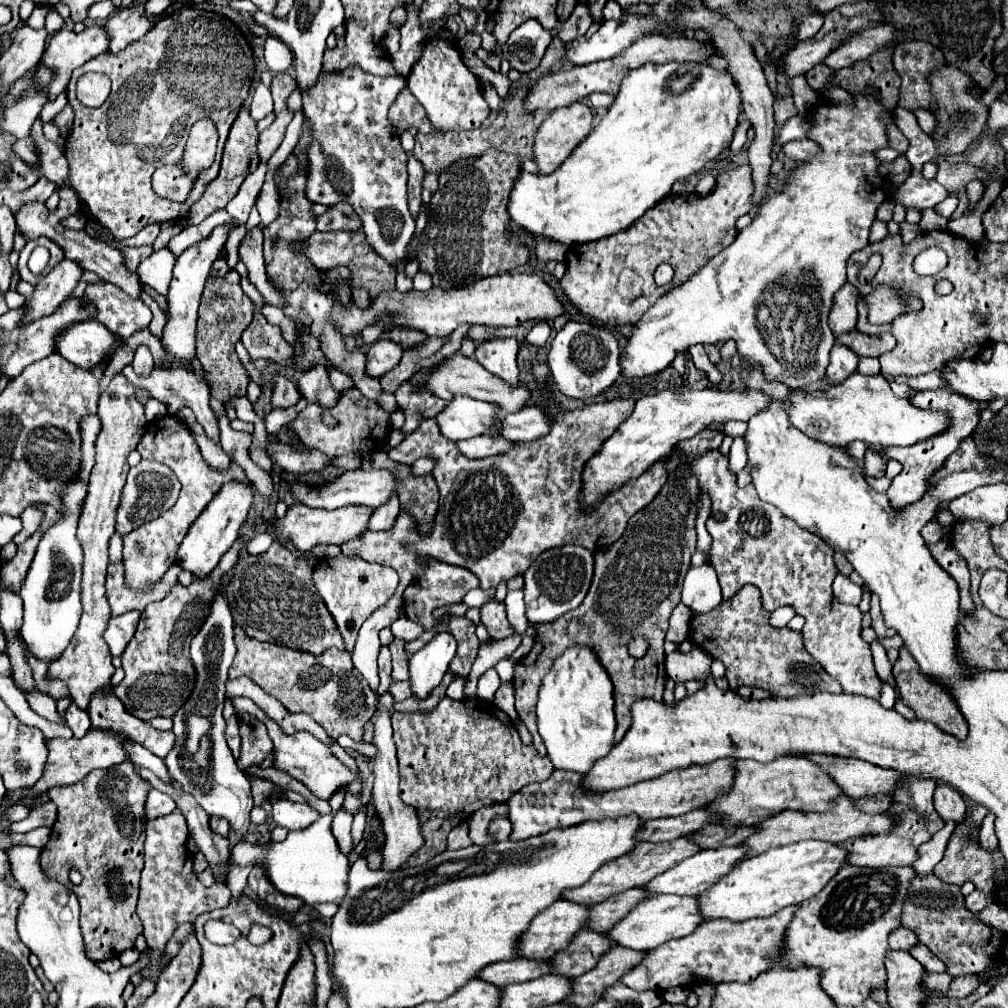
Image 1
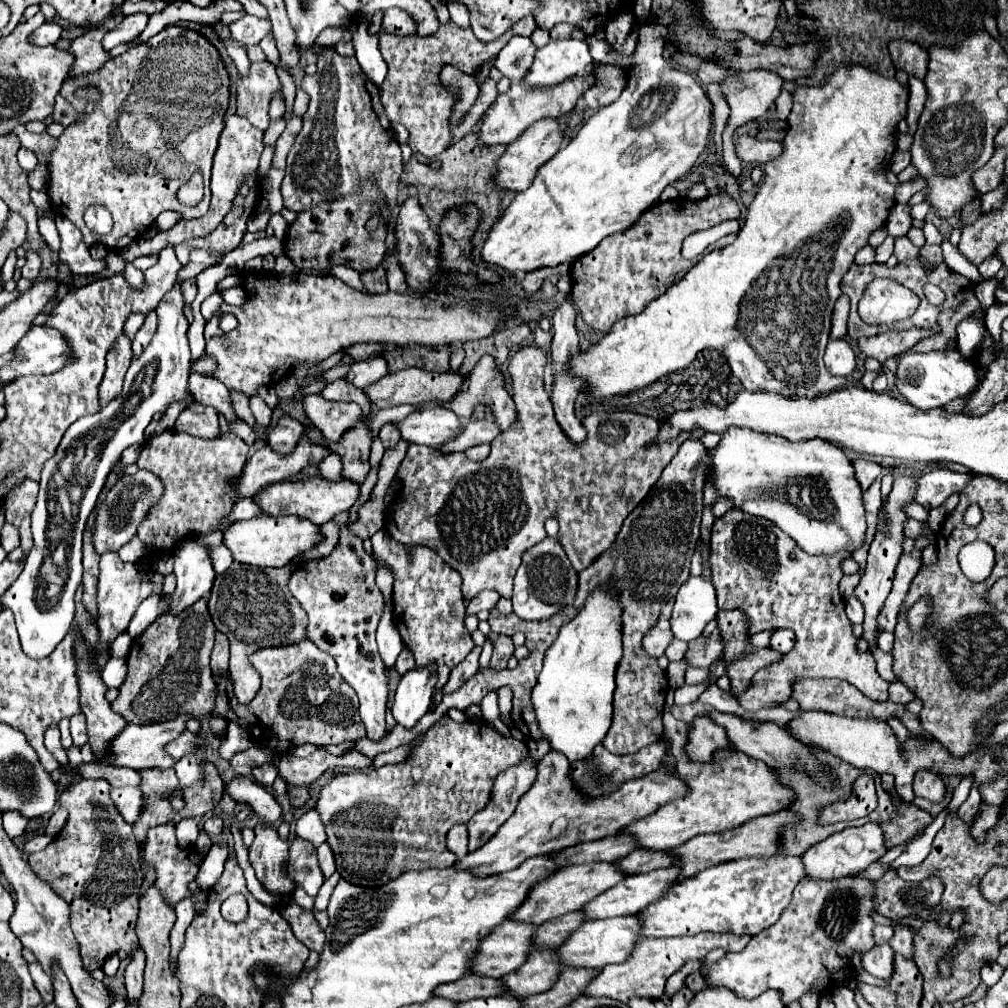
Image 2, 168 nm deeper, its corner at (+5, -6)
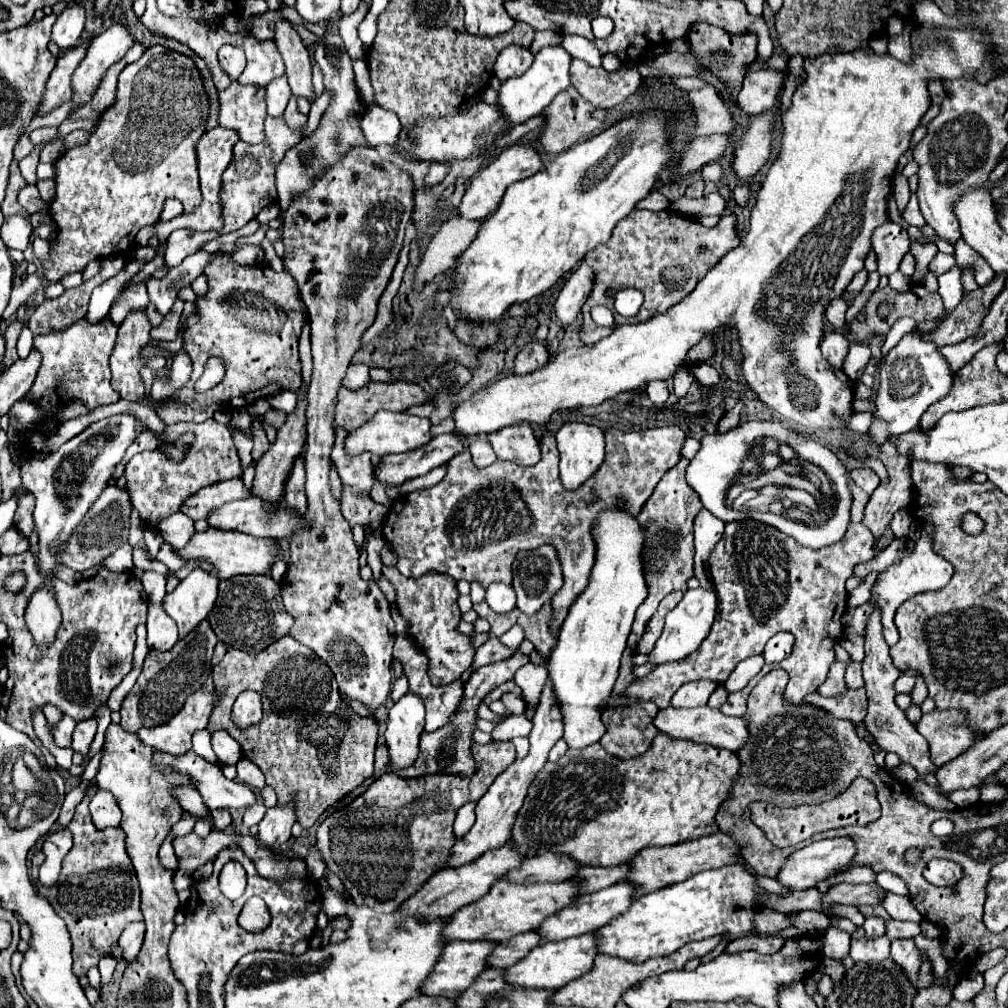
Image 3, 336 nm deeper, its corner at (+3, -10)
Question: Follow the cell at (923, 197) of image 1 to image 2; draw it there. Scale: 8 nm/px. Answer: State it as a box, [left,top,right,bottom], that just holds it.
[887,205,911,239]

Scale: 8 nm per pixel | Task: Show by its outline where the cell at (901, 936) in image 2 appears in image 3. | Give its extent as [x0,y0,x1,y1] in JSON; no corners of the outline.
[887,919,921,941]

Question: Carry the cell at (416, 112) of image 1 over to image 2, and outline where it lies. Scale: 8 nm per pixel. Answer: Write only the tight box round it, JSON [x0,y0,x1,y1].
[379,15,535,157]

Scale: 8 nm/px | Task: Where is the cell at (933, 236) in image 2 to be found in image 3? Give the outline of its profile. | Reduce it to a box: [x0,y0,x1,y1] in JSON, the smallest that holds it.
[929,253,955,275]

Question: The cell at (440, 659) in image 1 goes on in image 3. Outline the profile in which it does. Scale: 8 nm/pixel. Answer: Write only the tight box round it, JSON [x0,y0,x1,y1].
[385,691,425,767]

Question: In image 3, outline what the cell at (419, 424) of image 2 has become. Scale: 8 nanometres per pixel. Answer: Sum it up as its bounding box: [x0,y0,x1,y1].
[345,411,433,455]

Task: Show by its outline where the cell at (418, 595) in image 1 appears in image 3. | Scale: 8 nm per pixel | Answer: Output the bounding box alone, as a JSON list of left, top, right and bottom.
[383,565,475,685]

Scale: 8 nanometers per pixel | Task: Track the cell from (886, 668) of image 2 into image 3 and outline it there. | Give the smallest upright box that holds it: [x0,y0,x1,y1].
[911,676,928,706]

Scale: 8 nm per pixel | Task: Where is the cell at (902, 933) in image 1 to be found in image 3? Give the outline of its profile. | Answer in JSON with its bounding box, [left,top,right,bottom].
[865,917,887,939]

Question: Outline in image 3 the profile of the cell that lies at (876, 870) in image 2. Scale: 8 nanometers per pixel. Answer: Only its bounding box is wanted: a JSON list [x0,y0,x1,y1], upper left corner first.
[757,875,792,895]

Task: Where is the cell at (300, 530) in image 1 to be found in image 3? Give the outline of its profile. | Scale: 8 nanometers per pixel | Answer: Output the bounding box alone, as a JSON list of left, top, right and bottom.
[177,529,281,579]

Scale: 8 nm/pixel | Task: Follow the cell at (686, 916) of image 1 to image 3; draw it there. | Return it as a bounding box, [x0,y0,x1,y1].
[505,933,599,987]

